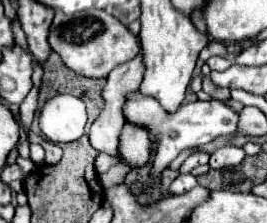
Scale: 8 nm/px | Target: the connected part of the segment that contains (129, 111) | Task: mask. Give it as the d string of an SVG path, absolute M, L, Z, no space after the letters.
M134 91L134 93L126 95L122 113L128 123L146 127L146 131L152 137L154 161L152 161L152 169L150 169L150 181L158 181L162 171L180 155L182 149L206 145L208 141L212 141L218 135L234 133L238 127L238 113L232 107L228 107L224 101L218 101L218 99L186 103L186 105L180 105L176 109L176 113L168 113L158 105L158 101L154 101L154 97L146 97L146 95Z

